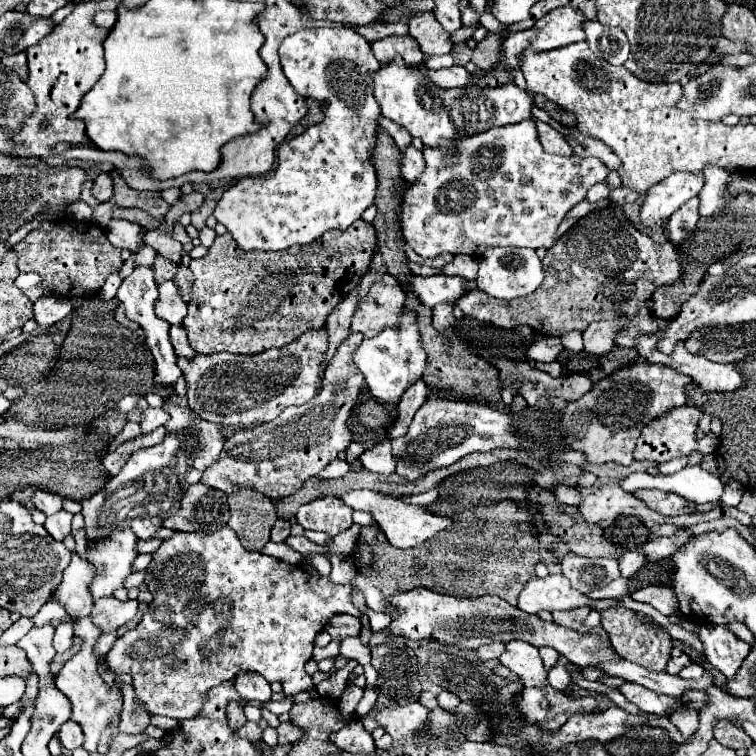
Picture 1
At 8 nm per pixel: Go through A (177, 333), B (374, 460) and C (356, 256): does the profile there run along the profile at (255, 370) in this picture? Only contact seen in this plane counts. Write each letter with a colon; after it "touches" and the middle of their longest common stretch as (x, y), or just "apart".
A: touches (186, 356)
B: apart
C: touches (261, 351)

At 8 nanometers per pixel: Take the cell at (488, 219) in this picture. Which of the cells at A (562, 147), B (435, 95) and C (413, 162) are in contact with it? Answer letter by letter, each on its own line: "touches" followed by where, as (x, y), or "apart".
A: touches (543, 147)
B: touches (477, 132)
C: touches (423, 169)

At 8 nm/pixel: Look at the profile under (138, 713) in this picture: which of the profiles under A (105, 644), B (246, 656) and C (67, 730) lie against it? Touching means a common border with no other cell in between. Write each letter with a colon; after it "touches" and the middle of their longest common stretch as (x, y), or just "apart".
A: apart
B: touches (137, 703)
C: apart

